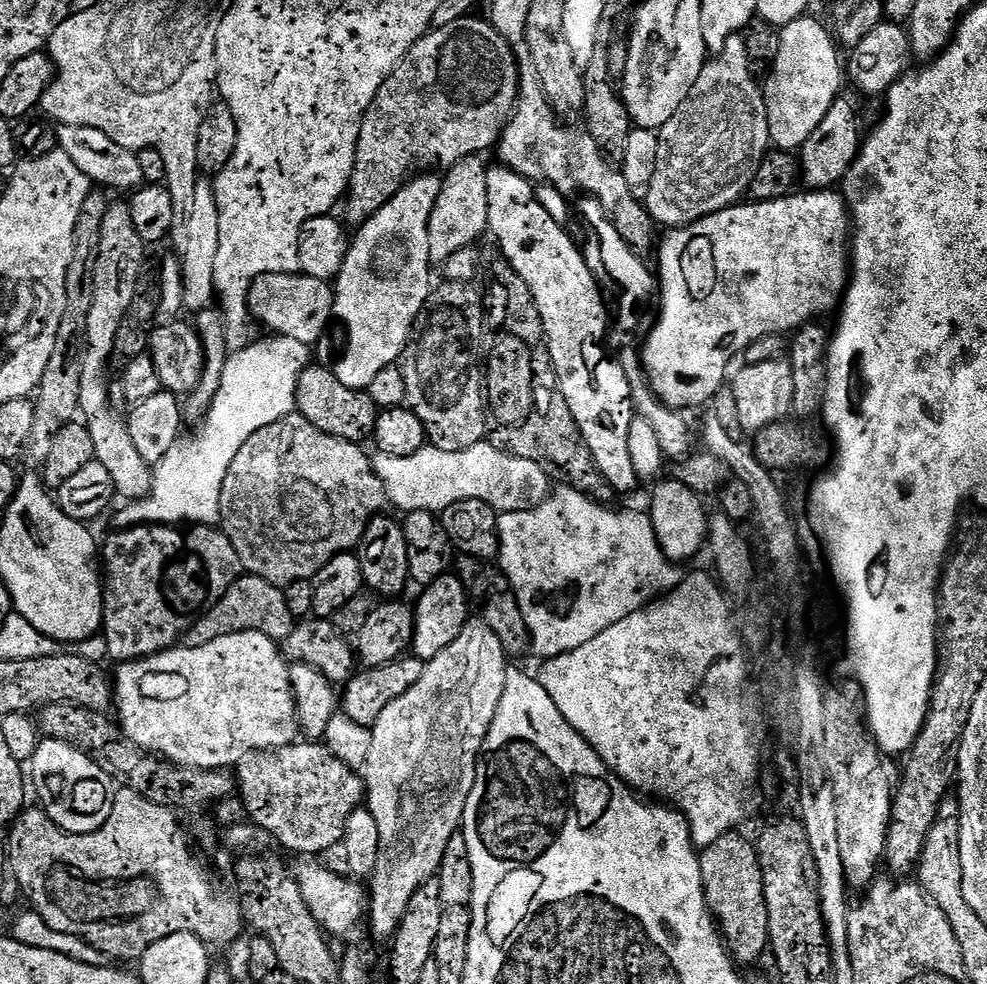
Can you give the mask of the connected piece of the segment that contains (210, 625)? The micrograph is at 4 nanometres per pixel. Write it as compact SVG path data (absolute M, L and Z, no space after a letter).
M244 574L234 581L230 590L226 590L226 594L213 608L195 621L190 637L192 636L193 645L206 646L206 642L214 642L214 638L222 638L226 634L258 630L274 641L283 642L291 634L293 627L294 618L290 614L290 606L286 606L284 589L257 576Z

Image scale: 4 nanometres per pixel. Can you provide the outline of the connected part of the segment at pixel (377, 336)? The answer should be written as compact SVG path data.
M436 174L417 175L404 185L403 190L394 194L394 198L390 198L390 202L386 202L378 214L359 225L355 229L356 236L354 232L351 237L344 265L334 281L336 301L332 307L333 317L341 320L348 331L344 357L334 364L336 377L342 386L366 390L370 382L374 382L378 370L393 367L408 347L408 337L412 335L412 328L434 287L434 265L430 258L430 214L438 202L440 182L441 177Z

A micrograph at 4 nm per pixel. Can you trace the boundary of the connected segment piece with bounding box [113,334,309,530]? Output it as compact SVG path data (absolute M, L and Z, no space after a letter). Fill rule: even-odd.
M270 334L266 338L254 342L229 355L225 364L224 374L218 394L208 412L208 417L197 429L194 440L182 438L174 446L170 446L169 453L159 462L153 471L152 488L148 496L125 503L114 516L113 527L118 530L141 526L178 526L193 524L196 526L214 526L220 521L221 488L225 482L226 472L230 468L234 457L246 444L251 434L280 421L282 417L291 415L296 407L297 378L299 371L292 369L307 365L309 352L305 347L290 341L285 336Z

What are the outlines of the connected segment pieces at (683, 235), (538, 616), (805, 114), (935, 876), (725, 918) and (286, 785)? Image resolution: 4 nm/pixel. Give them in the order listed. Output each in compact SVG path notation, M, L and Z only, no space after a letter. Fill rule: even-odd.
M808 190L805 196L793 194L783 196L770 202L741 202L733 204L731 208L707 216L698 223L689 224L682 228L665 231L664 241L659 241L660 270L658 269L658 300L660 298L660 321L656 329L648 336L644 344L644 368L646 379L652 393L662 401L666 407L673 410L689 410L707 405L721 387L726 384L729 375L727 364L739 357L754 342L767 336L792 334L797 329L813 323L816 316L824 316L827 312L835 313L847 289L850 279L850 217L844 197L836 190Z
M560 486L543 500L537 508L522 510L521 512L501 512L500 517L500 554L498 567L504 573L504 577L510 582L514 594L518 598L518 606L522 610L522 618L526 618L528 632L532 636L530 645L533 653L537 652L540 658L561 656L570 650L578 650L578 646L586 646L590 638L598 638L602 630L614 626L614 622L622 622L630 614L634 614L640 608L644 608L653 600L669 593L680 585L682 572L677 565L668 559L668 556L660 548L656 537L656 531L652 525L653 517L644 512L615 512L615 507L605 506L592 500L589 496L582 495L578 490L567 486Z
M803 16L782 28L778 57L770 70L771 78L764 82L765 100L767 102L767 118L770 126L771 143L779 151L797 151L813 136L814 130L821 125L822 119L830 110L833 102L841 95L842 70L840 54L827 25L818 22L811 16Z
M956 798L944 799L934 824L926 834L918 865L918 883L929 898L946 914L953 924L969 920L971 912L962 894L962 854L960 853L960 802Z
M739 831L722 834L711 846L700 853L700 869L704 883L704 897L708 909L724 937L729 953L737 965L752 964L760 955L769 951L770 914L766 910L764 893L764 867L756 852L755 843Z
M297 742L271 752L254 752L241 760L234 775L238 781L239 799L244 799L247 819L257 828L268 833L292 852L301 852L304 858L316 858L319 852L332 848L344 839L346 822L356 808L366 800L366 789L361 773L346 766L330 749L320 742Z

